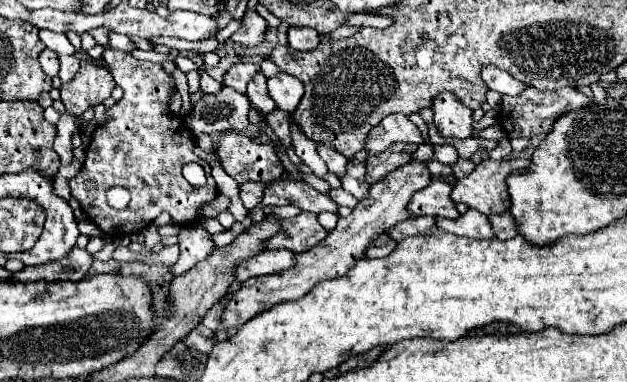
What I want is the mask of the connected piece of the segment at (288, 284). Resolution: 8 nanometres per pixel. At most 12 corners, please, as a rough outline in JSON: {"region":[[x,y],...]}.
{"region":[[412,161],[370,195],[298,265],[244,281],[222,315],[236,329],[316,283],[344,275],[410,217],[432,175]]}

